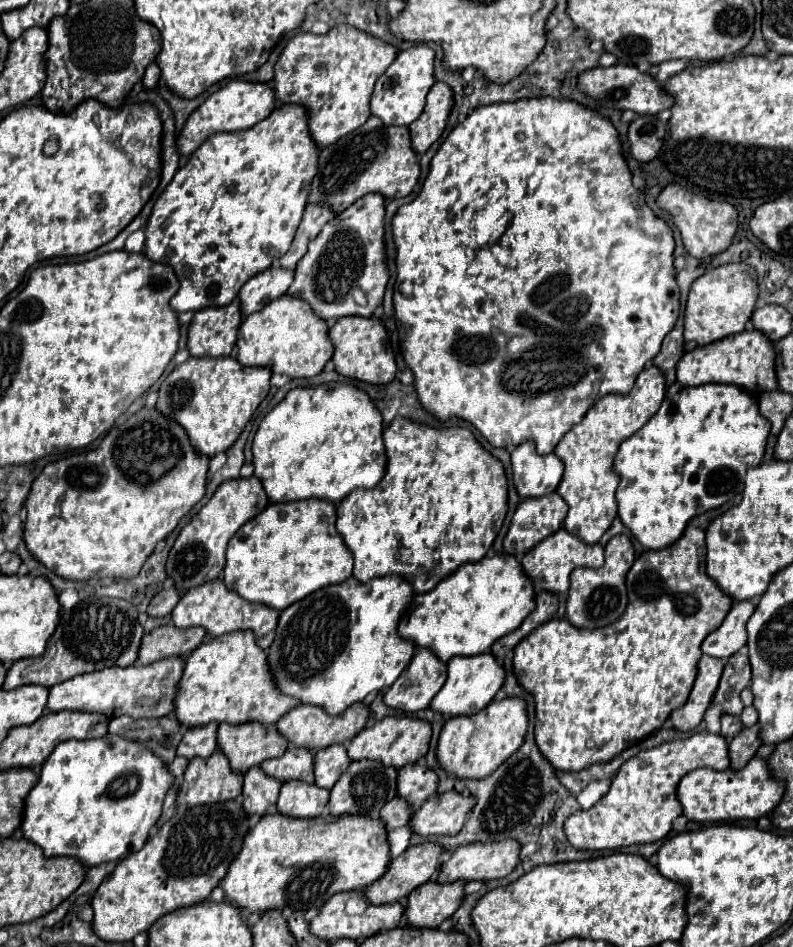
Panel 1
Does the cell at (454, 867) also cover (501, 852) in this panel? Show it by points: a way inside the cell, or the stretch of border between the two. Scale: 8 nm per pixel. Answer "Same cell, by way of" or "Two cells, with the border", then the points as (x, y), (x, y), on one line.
Same cell, by way of (457, 874), (465, 865), (485, 862)

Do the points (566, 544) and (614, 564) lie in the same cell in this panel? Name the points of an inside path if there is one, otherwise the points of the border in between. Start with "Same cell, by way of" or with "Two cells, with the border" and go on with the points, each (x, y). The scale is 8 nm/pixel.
Two cells, with the border (567, 594), (570, 586), (570, 575), (571, 572), (573, 572), (573, 570), (576, 570), (577, 568), (595, 569), (600, 568), (604, 564), (604, 547)

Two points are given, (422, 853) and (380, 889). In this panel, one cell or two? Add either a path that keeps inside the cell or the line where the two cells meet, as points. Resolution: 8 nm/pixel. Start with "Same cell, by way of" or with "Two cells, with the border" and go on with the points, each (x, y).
Same cell, by way of (403, 876)

